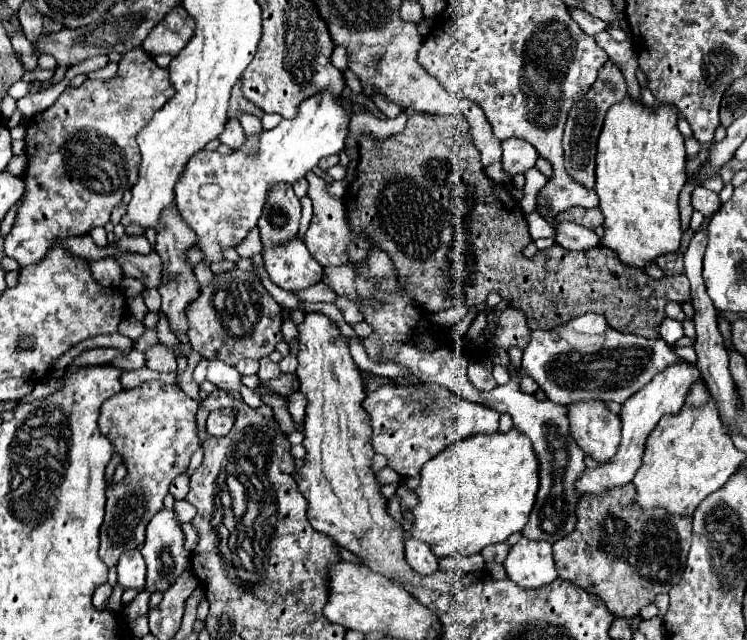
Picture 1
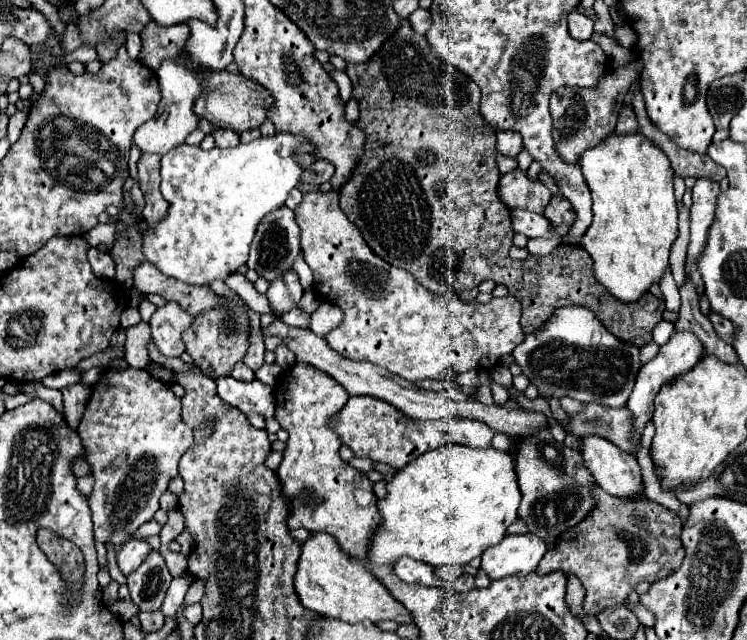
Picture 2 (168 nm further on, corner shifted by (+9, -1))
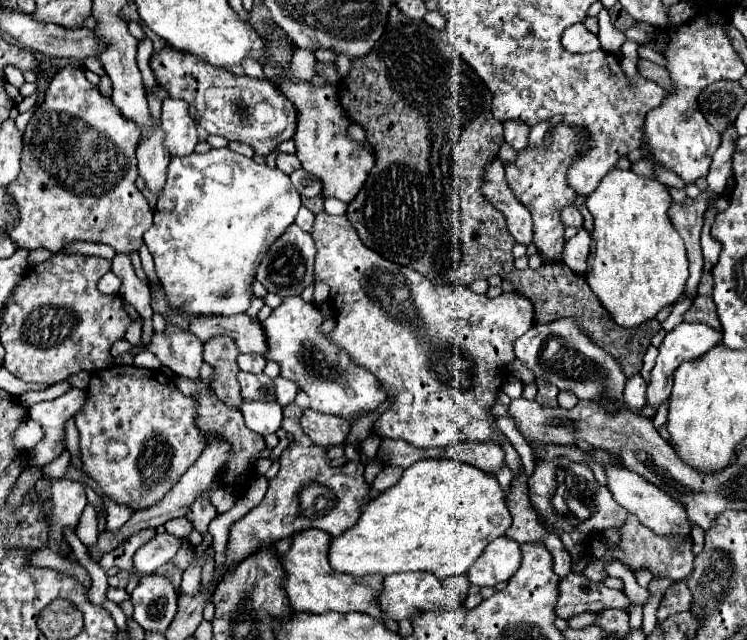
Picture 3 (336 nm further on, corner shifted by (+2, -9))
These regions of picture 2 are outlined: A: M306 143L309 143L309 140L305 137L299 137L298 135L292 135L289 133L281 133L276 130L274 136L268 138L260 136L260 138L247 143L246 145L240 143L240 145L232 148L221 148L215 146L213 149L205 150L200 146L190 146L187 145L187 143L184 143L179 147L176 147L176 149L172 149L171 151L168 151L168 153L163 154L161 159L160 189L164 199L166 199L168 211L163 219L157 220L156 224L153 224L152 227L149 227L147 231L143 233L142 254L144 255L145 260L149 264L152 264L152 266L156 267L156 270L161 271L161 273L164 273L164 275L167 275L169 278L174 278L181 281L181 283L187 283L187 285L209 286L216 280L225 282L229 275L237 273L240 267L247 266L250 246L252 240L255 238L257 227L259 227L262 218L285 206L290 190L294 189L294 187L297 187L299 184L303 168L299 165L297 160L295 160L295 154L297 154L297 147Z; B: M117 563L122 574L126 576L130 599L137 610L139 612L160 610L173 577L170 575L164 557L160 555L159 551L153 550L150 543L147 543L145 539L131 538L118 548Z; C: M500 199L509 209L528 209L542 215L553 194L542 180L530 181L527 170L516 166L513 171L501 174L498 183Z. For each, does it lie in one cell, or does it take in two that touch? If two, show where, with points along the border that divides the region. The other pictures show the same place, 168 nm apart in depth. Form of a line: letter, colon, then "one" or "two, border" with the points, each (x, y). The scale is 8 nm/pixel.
A: one
B: two, border (152, 549), (139, 565), (126, 576)
C: one

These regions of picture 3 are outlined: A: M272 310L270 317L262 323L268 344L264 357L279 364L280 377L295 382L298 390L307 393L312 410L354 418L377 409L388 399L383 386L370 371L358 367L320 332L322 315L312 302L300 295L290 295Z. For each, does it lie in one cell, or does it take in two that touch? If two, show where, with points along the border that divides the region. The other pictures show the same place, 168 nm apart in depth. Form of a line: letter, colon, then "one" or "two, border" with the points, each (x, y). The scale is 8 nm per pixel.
A: one

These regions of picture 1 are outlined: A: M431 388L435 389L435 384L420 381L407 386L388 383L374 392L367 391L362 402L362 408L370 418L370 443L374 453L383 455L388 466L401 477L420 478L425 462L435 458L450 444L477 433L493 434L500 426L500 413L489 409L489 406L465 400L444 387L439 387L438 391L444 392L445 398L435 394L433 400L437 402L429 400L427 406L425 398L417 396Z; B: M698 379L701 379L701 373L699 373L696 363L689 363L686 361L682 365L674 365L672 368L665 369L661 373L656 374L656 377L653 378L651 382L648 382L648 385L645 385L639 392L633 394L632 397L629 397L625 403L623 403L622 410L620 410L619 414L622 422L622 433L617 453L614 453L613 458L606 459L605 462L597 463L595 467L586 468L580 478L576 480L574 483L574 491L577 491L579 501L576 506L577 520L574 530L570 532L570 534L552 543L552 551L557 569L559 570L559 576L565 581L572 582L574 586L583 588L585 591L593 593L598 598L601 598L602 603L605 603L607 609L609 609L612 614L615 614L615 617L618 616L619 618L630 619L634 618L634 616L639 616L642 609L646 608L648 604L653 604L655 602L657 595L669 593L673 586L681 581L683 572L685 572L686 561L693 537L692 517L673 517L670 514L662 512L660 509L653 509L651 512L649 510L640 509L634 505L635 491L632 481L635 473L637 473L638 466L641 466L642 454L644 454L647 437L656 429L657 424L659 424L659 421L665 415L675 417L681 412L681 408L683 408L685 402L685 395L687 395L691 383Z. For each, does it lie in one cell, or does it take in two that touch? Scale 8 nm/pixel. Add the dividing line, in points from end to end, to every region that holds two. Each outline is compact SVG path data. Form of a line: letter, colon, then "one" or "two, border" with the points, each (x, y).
A: one
B: two, border (631, 483), (629, 482), (620, 488), (614, 488), (601, 496), (592, 496), (579, 500)

